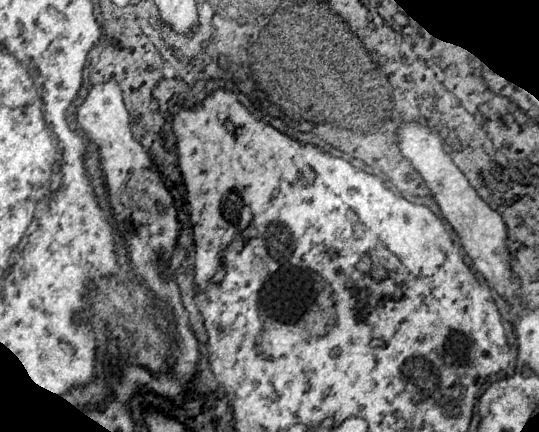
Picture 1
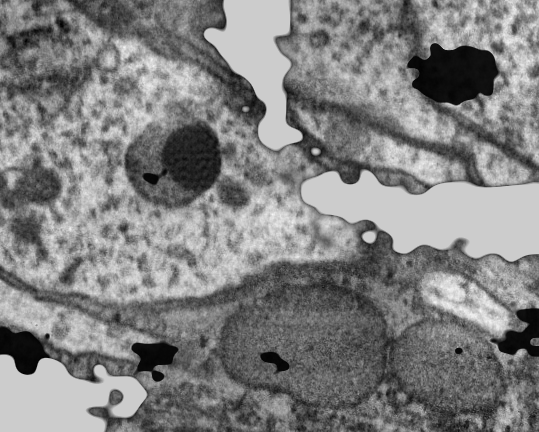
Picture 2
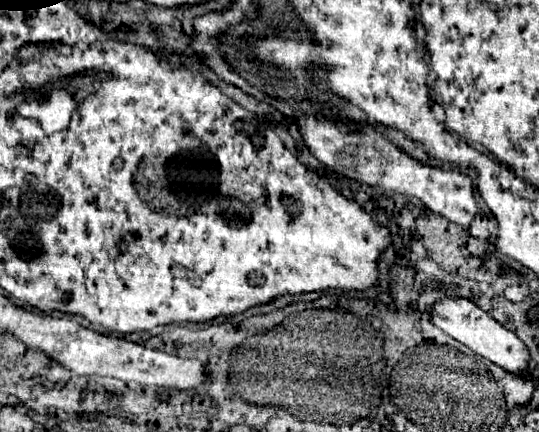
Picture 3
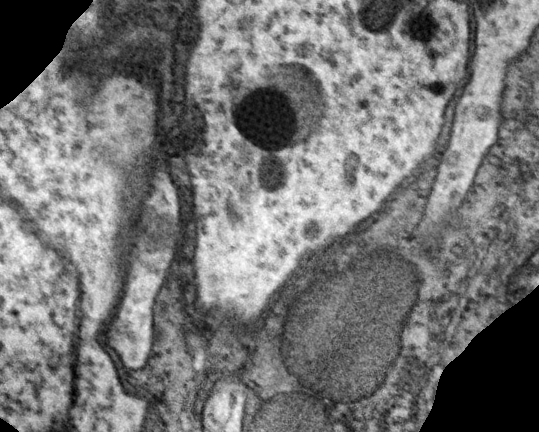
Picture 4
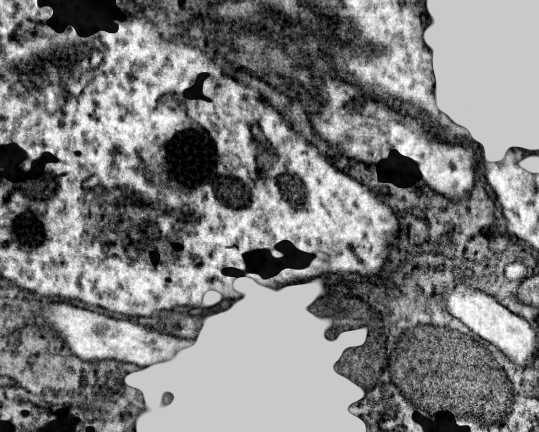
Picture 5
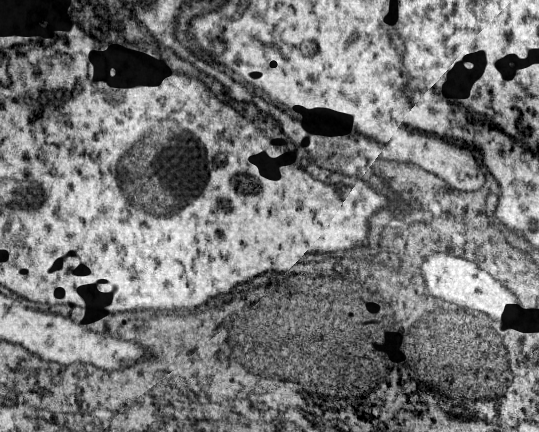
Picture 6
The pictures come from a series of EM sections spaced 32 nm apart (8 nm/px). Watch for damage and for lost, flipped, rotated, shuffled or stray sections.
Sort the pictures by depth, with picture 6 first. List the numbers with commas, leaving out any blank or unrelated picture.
6, 2, 4, 3, 1, 5

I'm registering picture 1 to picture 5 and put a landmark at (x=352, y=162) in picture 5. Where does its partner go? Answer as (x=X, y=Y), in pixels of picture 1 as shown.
(x=169, y=185)

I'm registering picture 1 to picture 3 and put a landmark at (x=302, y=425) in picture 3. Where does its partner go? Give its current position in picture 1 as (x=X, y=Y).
(x=366, y=35)

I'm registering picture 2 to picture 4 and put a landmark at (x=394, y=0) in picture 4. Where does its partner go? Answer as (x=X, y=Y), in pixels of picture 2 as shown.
(x=21, y=191)

